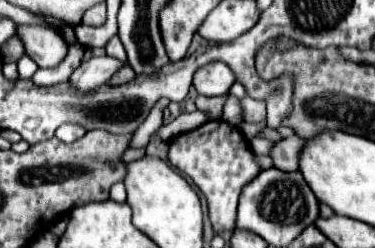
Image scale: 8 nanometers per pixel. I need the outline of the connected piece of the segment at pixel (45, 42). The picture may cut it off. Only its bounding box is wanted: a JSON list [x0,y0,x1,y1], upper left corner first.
[18,25,68,67]

